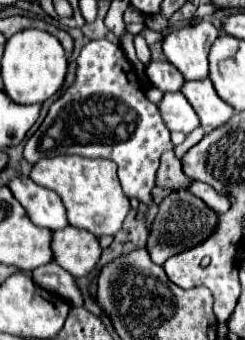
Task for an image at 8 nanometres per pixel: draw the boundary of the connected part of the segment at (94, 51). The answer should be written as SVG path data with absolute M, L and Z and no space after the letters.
M90 41L88 45L84 45L84 49L82 49L80 55L78 55L78 71L76 71L76 81L74 81L74 85L62 95L62 99L58 99L58 101L52 103L52 107L50 107L46 119L42 121L42 125L38 127L38 131L26 141L26 145L24 145L24 159L26 159L28 163L32 163L32 165L38 163L38 161L44 159L44 157L56 157L56 155L66 155L66 153L68 153L68 155L80 155L80 157L102 157L102 159L110 159L110 161L114 161L114 163L118 165L118 177L120 177L120 185L122 185L124 193L126 193L130 199L136 197L138 201L148 203L148 201L150 201L150 191L154 189L154 181L156 181L156 171L158 171L158 165L160 165L160 157L162 157L162 153L168 151L168 149L174 149L174 143L172 143L172 139L170 139L170 129L166 127L166 123L164 123L164 119L162 119L162 115L160 115L160 111L158 111L158 105L152 103L152 101L144 95L142 83L140 83L134 67L132 67L130 61L126 59L122 47L120 47L120 45L114 45L114 43L110 43L110 41Z

